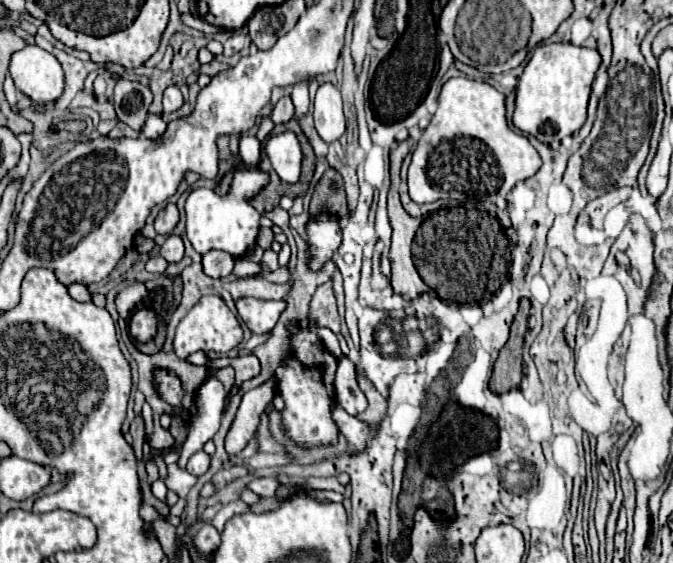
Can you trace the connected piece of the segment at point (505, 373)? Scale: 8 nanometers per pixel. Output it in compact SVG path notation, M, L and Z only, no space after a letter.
M522 298L520 300L520 310L514 318L514 324L510 328L510 338L506 346L500 350L498 360L494 364L494 374L492 374L492 390L496 394L508 392L512 386L518 386L522 378L522 364L516 364L516 358L522 358L522 342L524 342L524 332L528 328L528 310L530 310L530 300Z

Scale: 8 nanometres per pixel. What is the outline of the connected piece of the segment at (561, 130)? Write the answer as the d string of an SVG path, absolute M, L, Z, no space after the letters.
M556 42L536 48L518 80L516 110L512 120L514 126L526 134L536 136L544 144L572 136L586 122L590 86L600 62L602 58L598 50L574 44Z

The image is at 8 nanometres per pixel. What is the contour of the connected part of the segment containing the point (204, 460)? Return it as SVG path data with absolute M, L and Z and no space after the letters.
M204 450L196 452L196 454L188 460L188 466L186 466L186 470L188 470L190 474L194 474L194 476L202 476L208 468L210 468L210 456L208 456Z

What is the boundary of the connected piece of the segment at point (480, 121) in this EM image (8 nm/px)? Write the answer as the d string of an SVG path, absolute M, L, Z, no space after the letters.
M466 76L450 78L440 92L438 110L412 154L408 194L416 204L440 198L478 204L506 196L518 180L534 176L540 166L542 158L528 138L508 128L502 92Z

